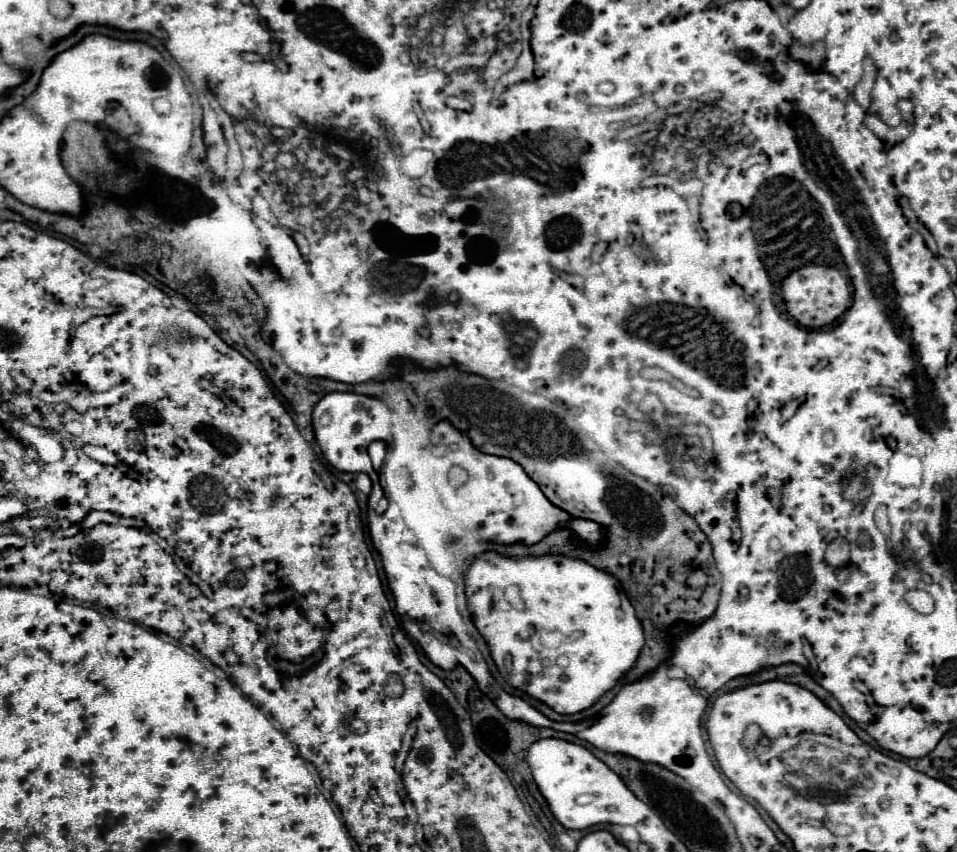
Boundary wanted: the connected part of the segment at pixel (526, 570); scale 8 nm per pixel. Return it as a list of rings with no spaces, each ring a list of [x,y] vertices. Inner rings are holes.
[[[490,550],[490,552],[484,552],[482,556],[478,556],[470,564],[470,568],[466,570],[464,580],[466,580],[464,582],[464,594],[466,594],[468,612],[472,616],[474,626],[478,628],[478,632],[482,634],[482,638],[486,640],[490,656],[492,656],[498,672],[502,674],[502,678],[512,688],[516,688],[520,692],[526,692],[528,696],[544,702],[546,706],[550,706],[558,714],[576,714],[576,712],[582,712],[582,710],[590,708],[592,704],[596,704],[602,698],[602,694],[608,692],[610,688],[614,688],[618,684],[618,680],[636,664],[638,652],[644,646],[642,624],[640,624],[640,620],[636,616],[636,610],[630,604],[624,588],[620,588],[620,582],[616,580],[616,576],[612,576],[612,574],[600,570],[600,568],[594,568],[592,564],[588,564],[588,562],[584,562],[580,558],[568,558],[568,556],[560,556],[560,554],[544,554],[544,556],[534,556],[534,558],[528,556],[528,558],[512,560],[512,558],[506,558],[506,556]]]

